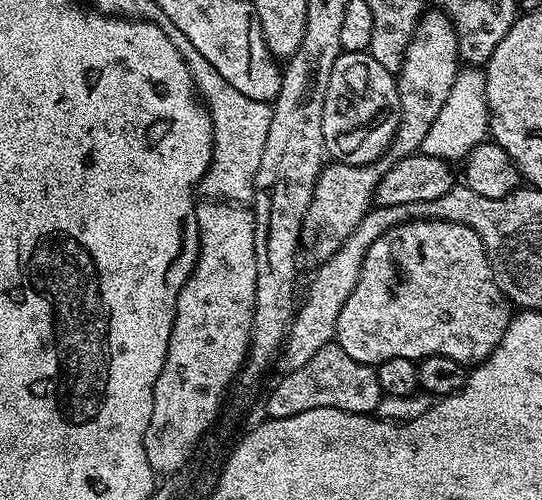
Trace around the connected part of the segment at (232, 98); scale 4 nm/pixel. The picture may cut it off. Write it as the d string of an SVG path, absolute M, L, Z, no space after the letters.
M171 28L169 32L173 46L185 58L187 69L191 72L191 77L195 83L195 91L199 94L199 99L207 108L213 122L214 156L208 173L203 178L201 184L210 192L212 199L224 199L232 203L250 203L252 194L255 192L258 167L261 166L262 151L265 150L265 141L269 138L269 124L271 122L272 105L266 100L254 100L245 98L241 90L236 90L234 86L229 86L221 74L181 34L181 30Z

